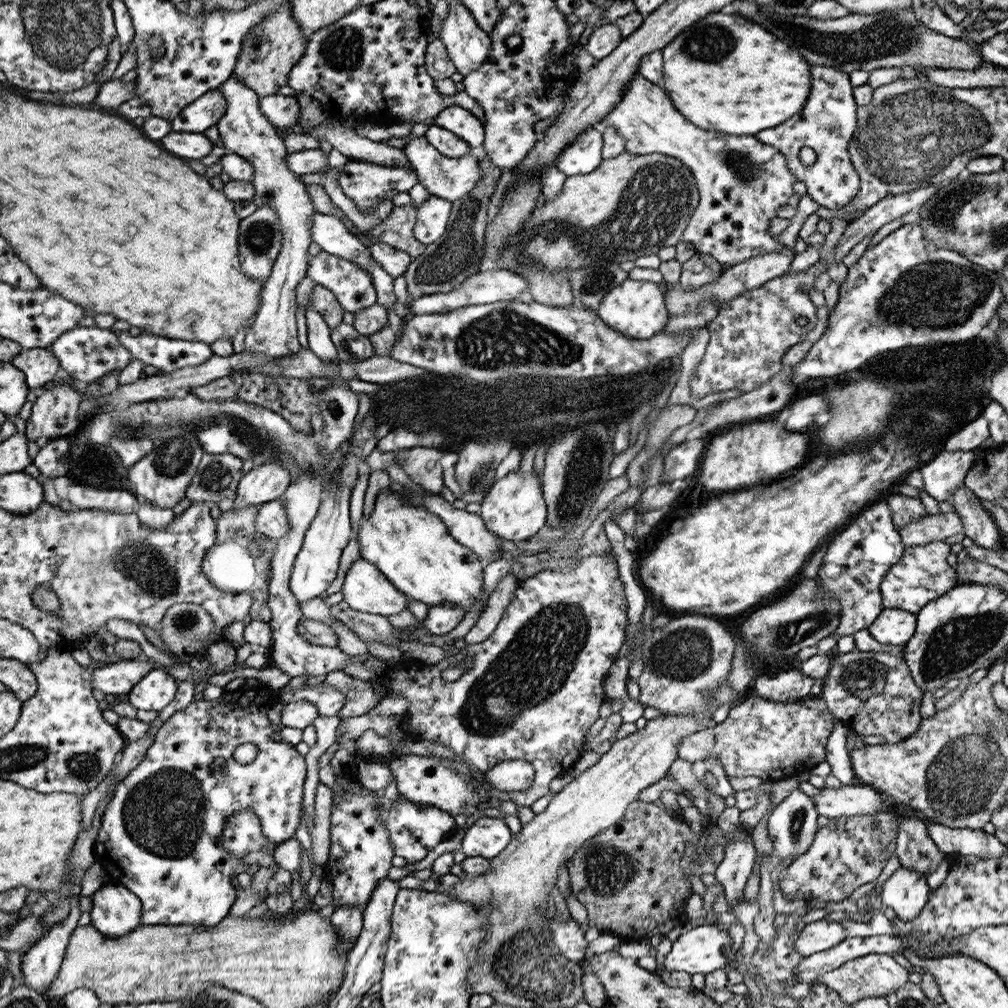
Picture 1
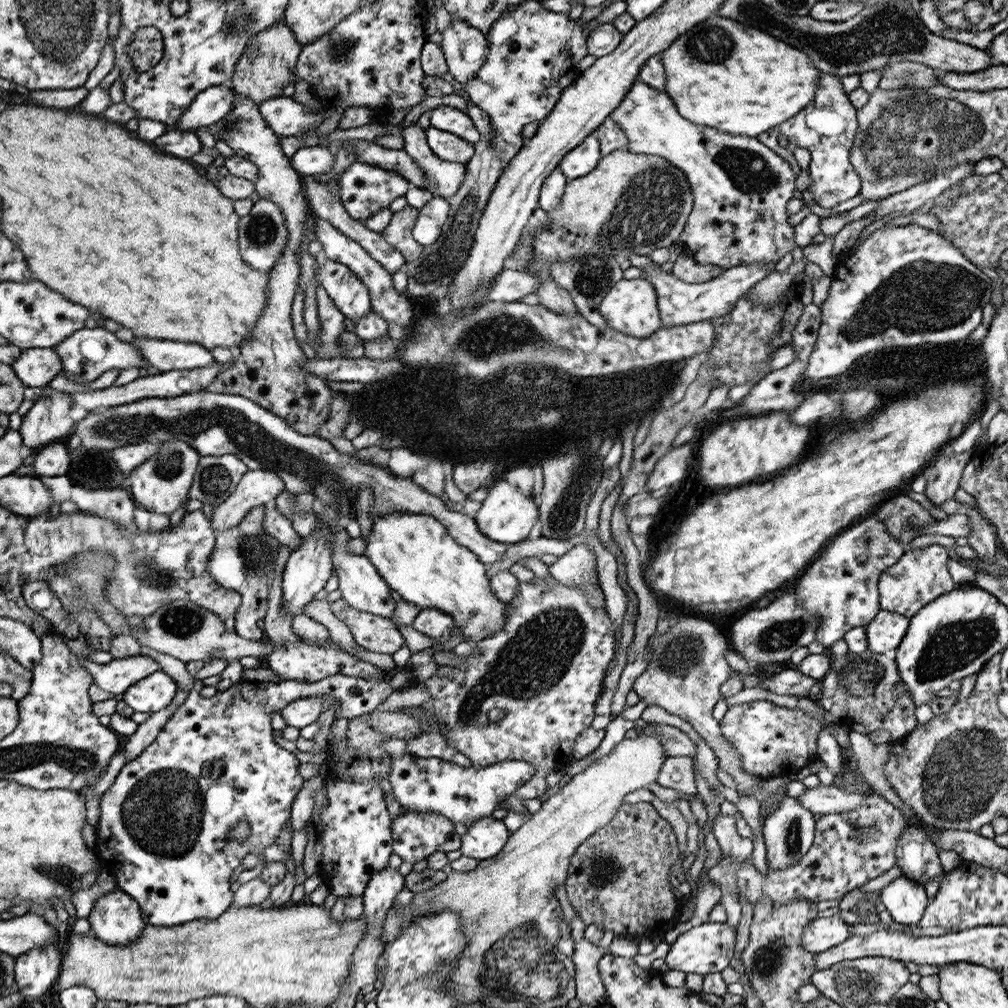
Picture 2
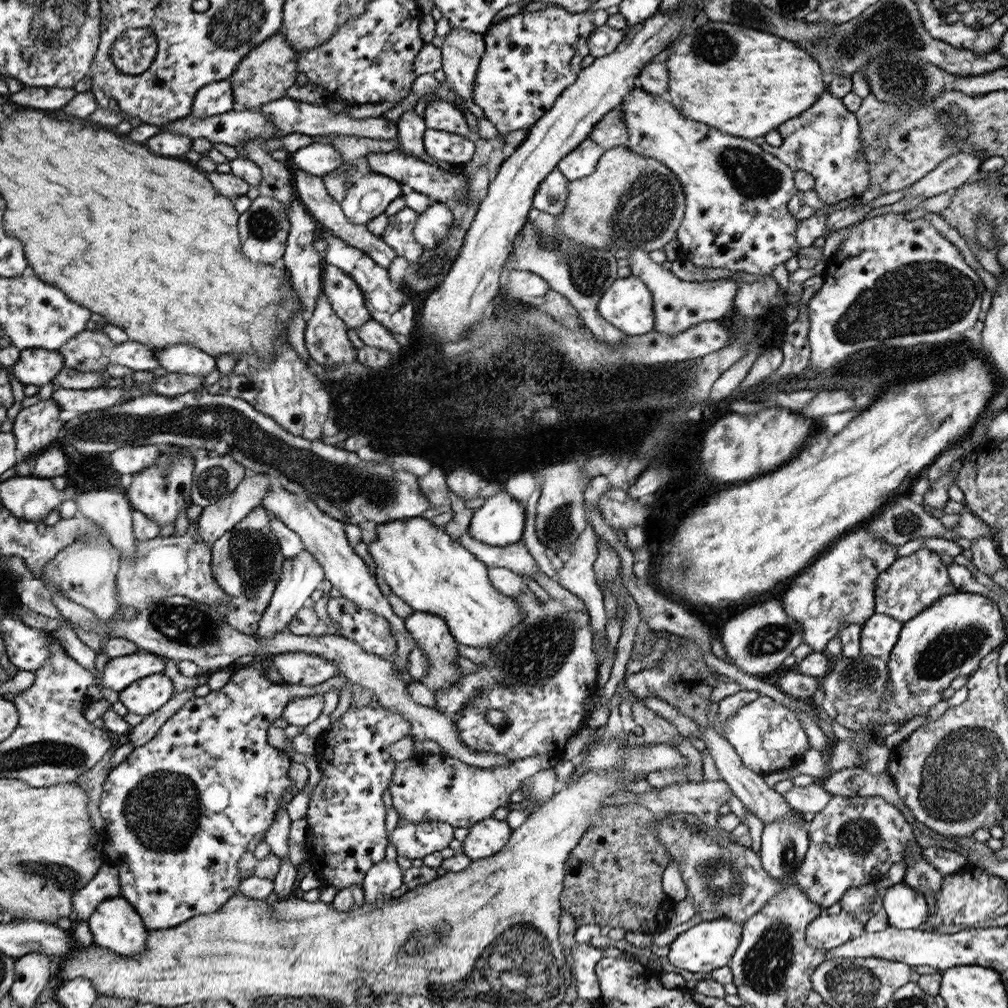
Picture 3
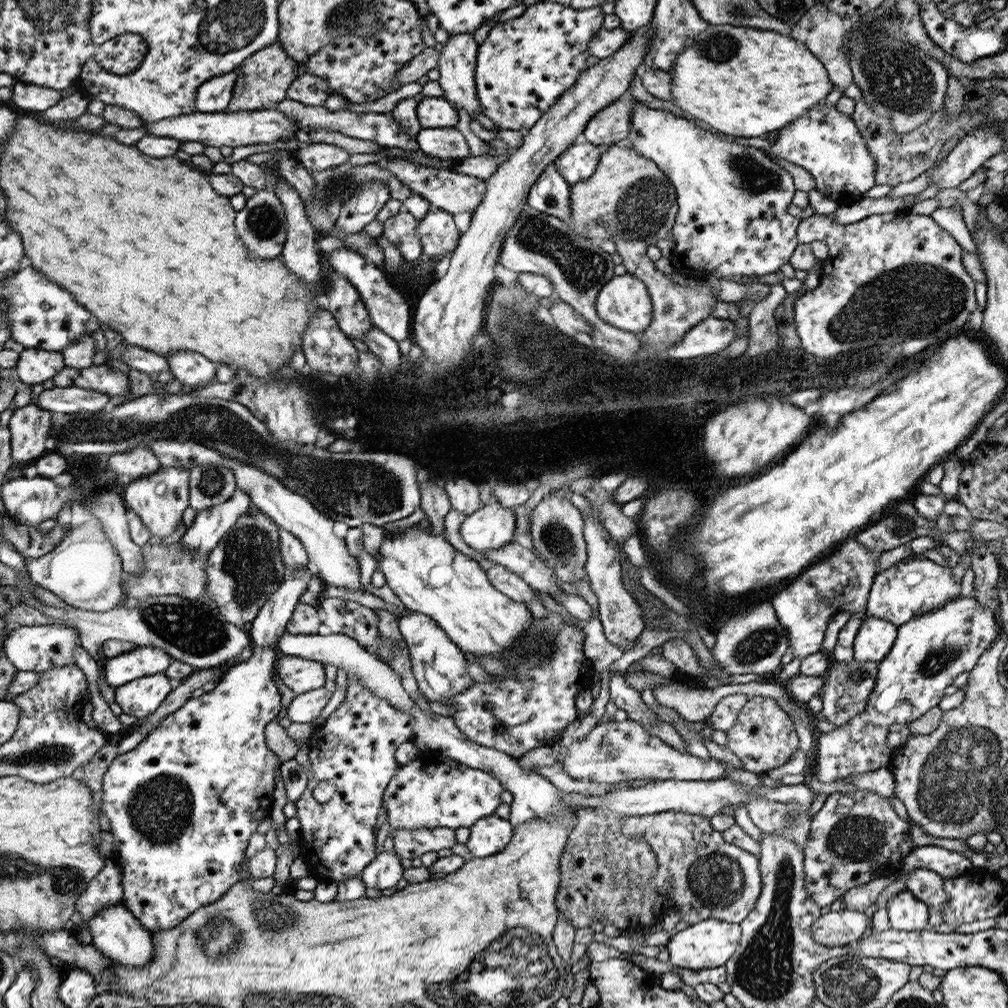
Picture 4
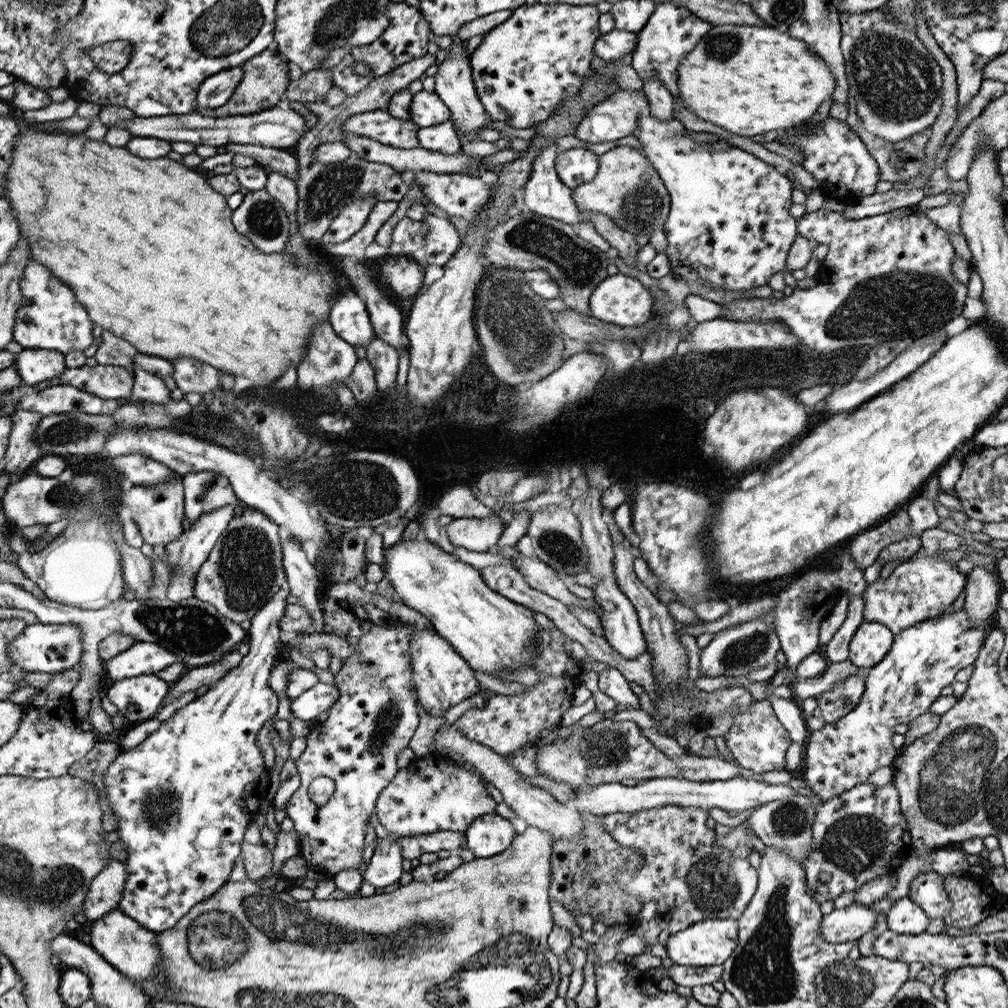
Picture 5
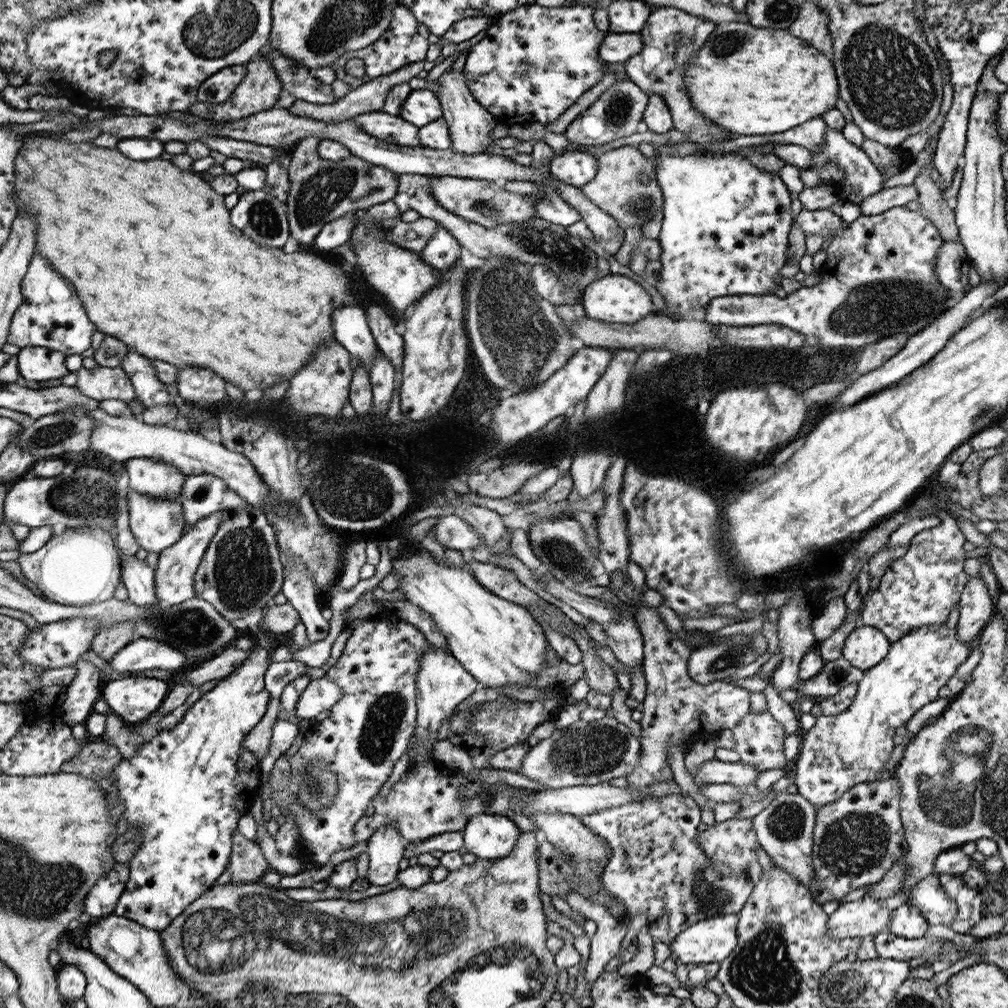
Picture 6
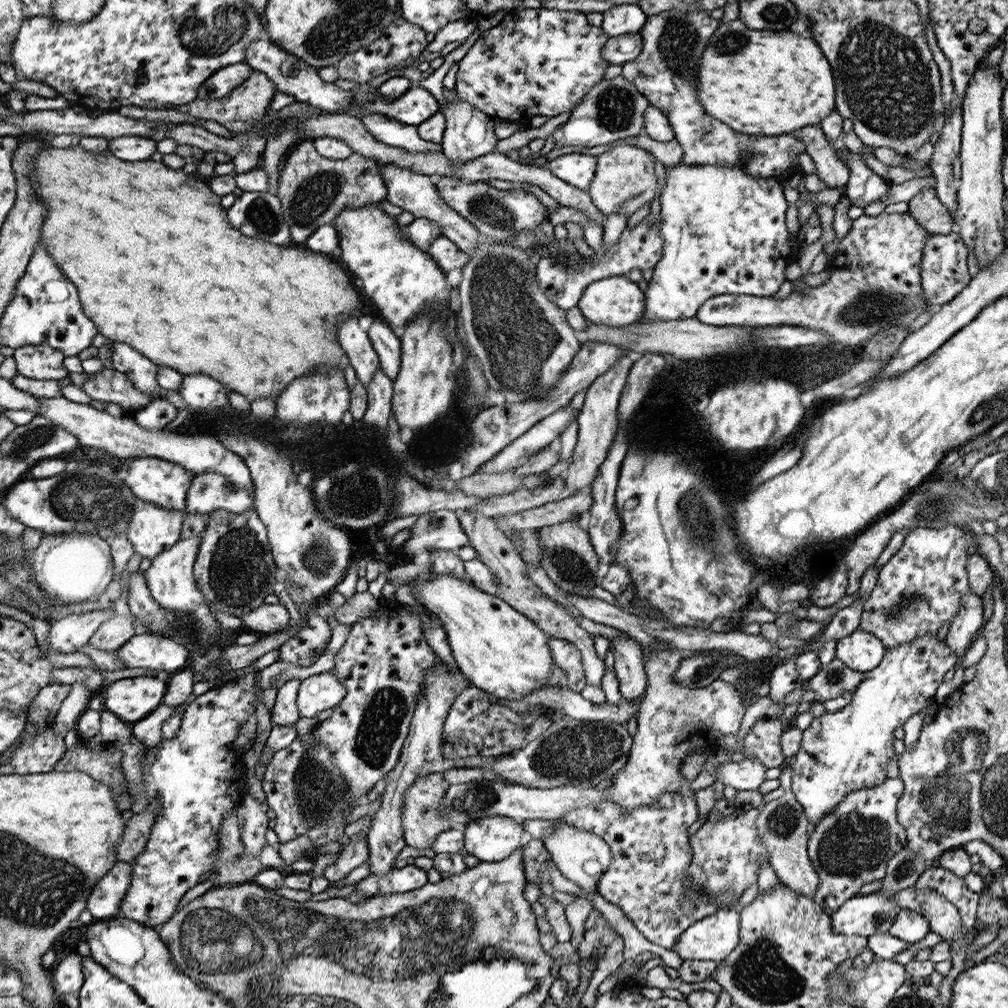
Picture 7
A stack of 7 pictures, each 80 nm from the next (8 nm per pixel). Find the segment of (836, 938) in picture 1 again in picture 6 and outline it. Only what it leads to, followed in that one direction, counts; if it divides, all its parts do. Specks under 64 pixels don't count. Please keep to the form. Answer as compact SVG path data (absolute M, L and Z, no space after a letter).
M862 897L840 904L827 920L830 936L848 940L887 930L893 910L884 907L882 901L883 899Z

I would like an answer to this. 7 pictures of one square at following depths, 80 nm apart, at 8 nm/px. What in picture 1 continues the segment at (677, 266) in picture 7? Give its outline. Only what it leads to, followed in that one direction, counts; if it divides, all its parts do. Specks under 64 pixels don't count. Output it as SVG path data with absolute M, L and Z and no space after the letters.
M639 73L635 74L635 78L626 87L623 100L593 128L604 130L612 127L619 130L626 139L626 150L629 153L665 154L682 161L691 170L696 179L696 187L700 191L700 200L688 226L681 234L681 240L690 242L697 252L709 254L716 262L731 267L760 254L778 252L783 247L780 235L768 233L768 224L782 207L788 205L788 199L795 194L793 188L797 178L787 167L785 156L778 149L760 142L755 135L720 134L716 130L702 130L690 124L674 108L674 103L670 102L670 97L662 87L639 76Z

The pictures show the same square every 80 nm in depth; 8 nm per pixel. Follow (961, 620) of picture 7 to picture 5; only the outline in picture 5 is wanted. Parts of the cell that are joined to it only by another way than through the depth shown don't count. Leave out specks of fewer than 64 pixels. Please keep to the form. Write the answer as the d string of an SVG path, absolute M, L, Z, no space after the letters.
M974 566L972 573L967 576L964 609L971 626L981 626L981 623L997 612L1002 587L995 573L983 566Z

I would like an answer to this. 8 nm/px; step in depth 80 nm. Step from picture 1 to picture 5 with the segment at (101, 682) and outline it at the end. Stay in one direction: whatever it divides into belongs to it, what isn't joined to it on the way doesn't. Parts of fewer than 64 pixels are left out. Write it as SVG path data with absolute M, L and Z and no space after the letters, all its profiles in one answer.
M135 641L135 643L117 654L114 658L103 662L105 677L113 682L122 682L124 678L156 675L158 672L177 662L177 656L153 642Z

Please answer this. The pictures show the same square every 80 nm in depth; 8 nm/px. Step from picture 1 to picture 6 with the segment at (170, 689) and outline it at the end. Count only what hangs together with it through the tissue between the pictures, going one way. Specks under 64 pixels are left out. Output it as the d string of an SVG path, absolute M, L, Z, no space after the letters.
M128 677L106 683L101 697L112 713L137 725L156 714L168 688L168 680Z

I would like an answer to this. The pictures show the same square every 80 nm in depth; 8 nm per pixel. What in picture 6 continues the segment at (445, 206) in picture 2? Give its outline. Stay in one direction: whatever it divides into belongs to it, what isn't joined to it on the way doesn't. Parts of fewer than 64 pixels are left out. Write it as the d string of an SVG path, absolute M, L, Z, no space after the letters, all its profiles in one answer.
M437 223L435 236L427 242L427 246L420 253L423 259L441 272L451 270L462 254L461 244Z

